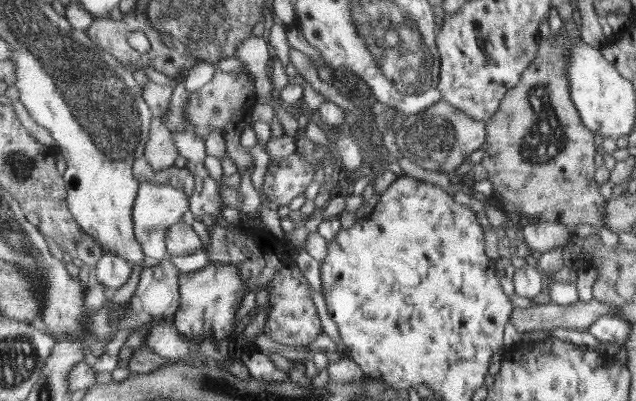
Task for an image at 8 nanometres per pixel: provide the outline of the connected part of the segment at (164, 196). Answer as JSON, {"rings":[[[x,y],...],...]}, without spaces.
{"rings":[[[143,181],[141,191],[134,208],[135,233],[145,253],[155,259],[168,259],[171,255],[167,247],[167,236],[173,225],[183,222],[185,215],[192,211],[191,196],[185,191],[168,184]]]}

